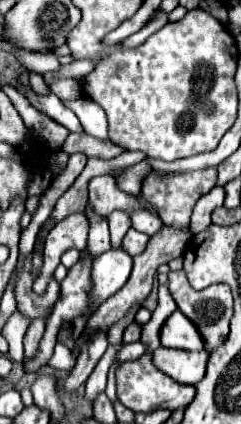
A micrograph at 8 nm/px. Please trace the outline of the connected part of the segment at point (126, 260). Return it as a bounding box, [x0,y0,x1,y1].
[89,250,131,306]

